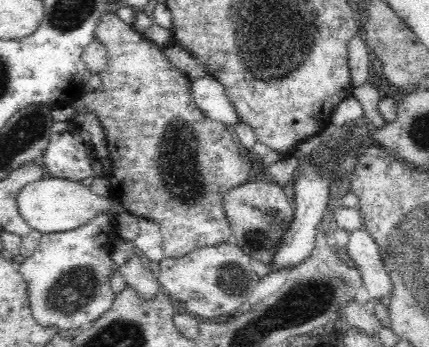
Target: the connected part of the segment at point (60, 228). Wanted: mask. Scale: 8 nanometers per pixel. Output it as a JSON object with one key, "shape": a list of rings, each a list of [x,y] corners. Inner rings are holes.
{"shape":[[[49,176],[23,187],[17,198],[20,216],[30,230],[46,233],[72,231],[86,225],[100,213],[109,213],[113,219],[121,212],[112,198],[99,197],[80,182]]]}

